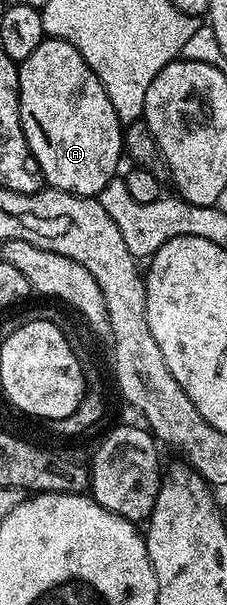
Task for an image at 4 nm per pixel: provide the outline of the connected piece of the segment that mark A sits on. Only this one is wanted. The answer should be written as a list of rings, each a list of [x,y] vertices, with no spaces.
[[[44,38],[41,45],[37,45],[37,49],[33,49],[33,53],[29,53],[29,57],[25,57],[19,64],[19,116],[21,117],[21,125],[25,133],[25,141],[29,145],[29,149],[33,153],[33,157],[39,166],[39,173],[44,180],[54,190],[68,191],[74,195],[98,196],[99,191],[105,189],[111,179],[116,178],[119,167],[119,158],[124,158],[123,149],[123,129],[124,124],[120,122],[117,113],[113,109],[113,101],[109,101],[109,97],[105,93],[105,89],[101,85],[99,78],[93,73],[93,69],[89,69],[87,62],[81,57],[81,53],[77,53],[77,49],[73,49],[73,45],[69,45],[63,39]]]

